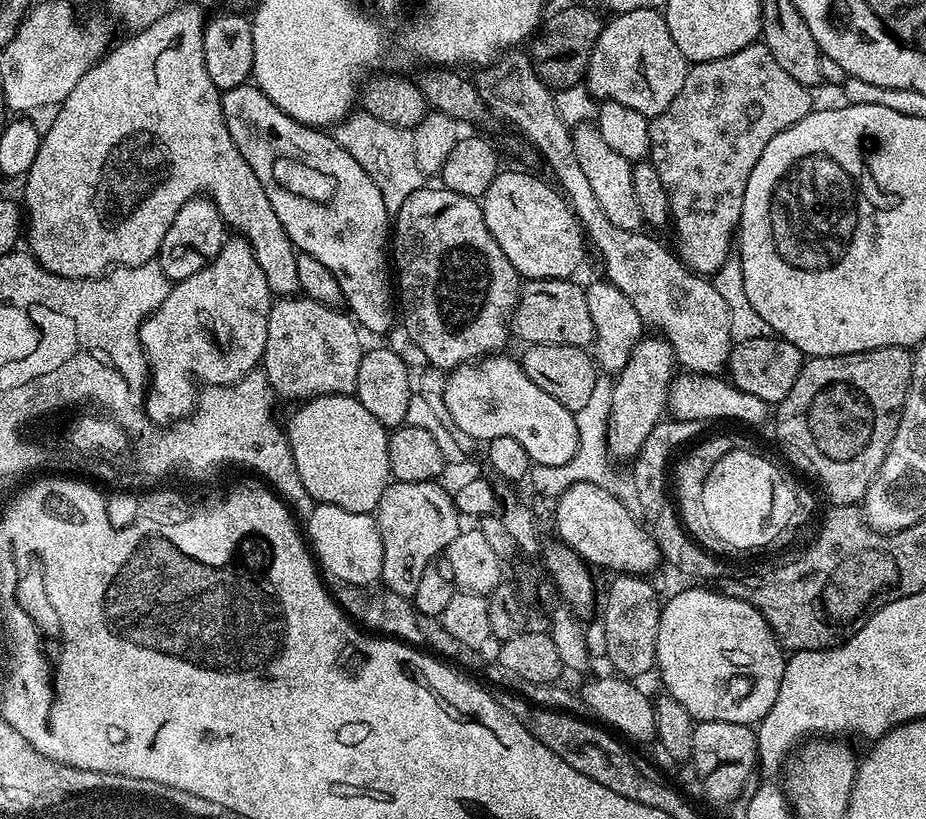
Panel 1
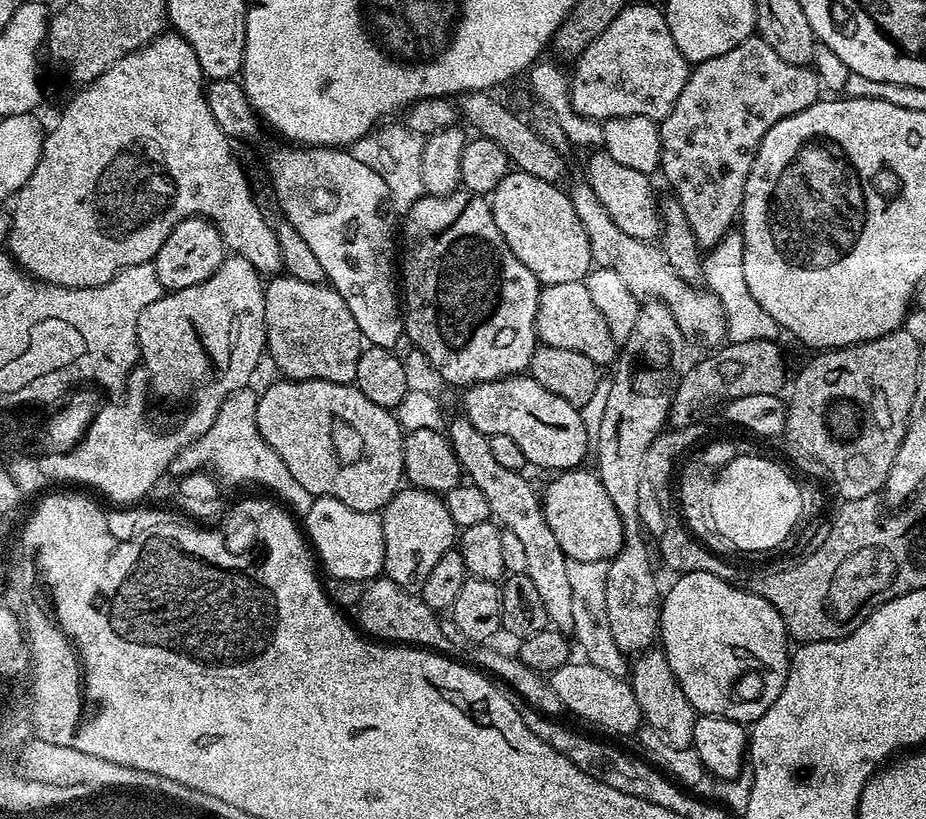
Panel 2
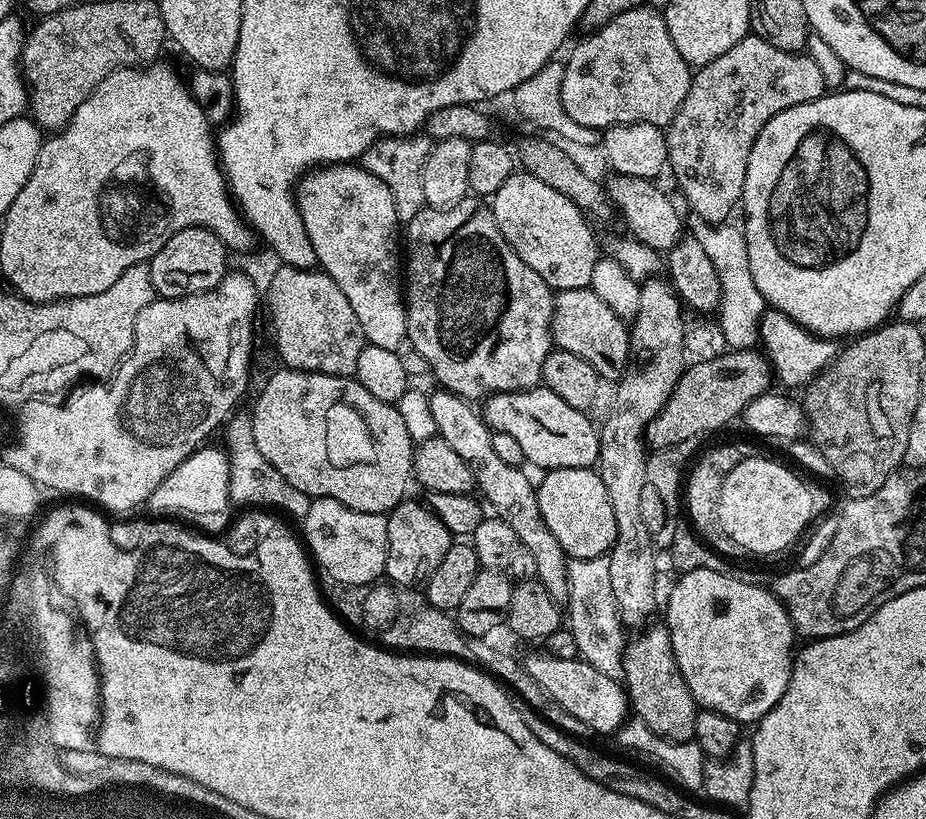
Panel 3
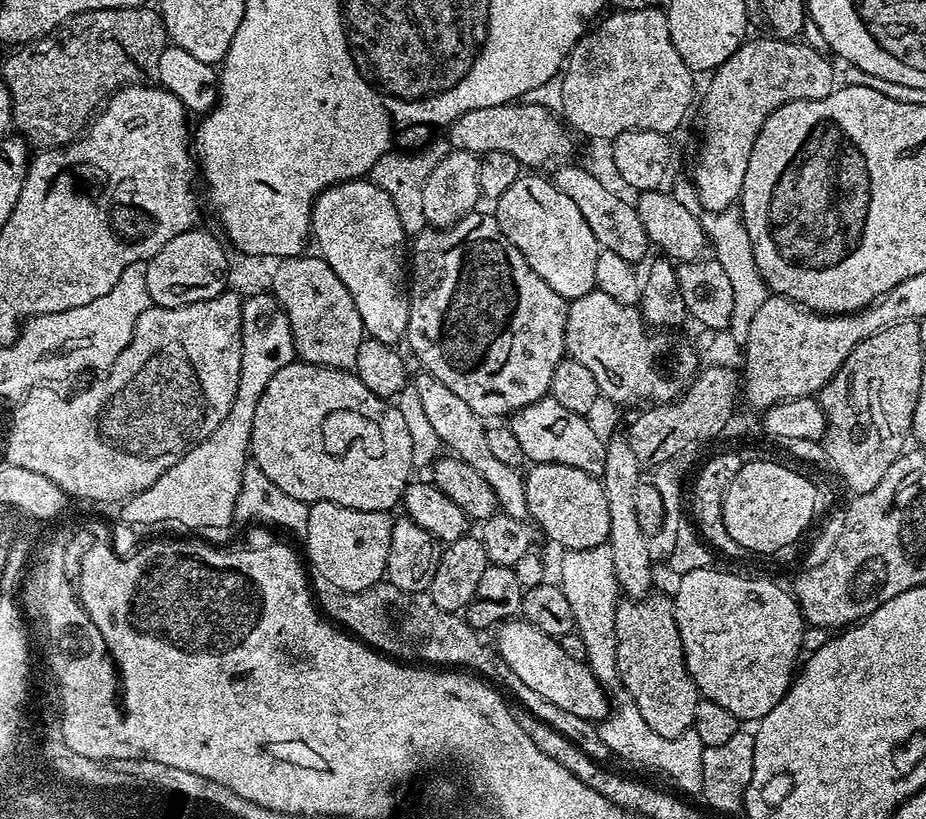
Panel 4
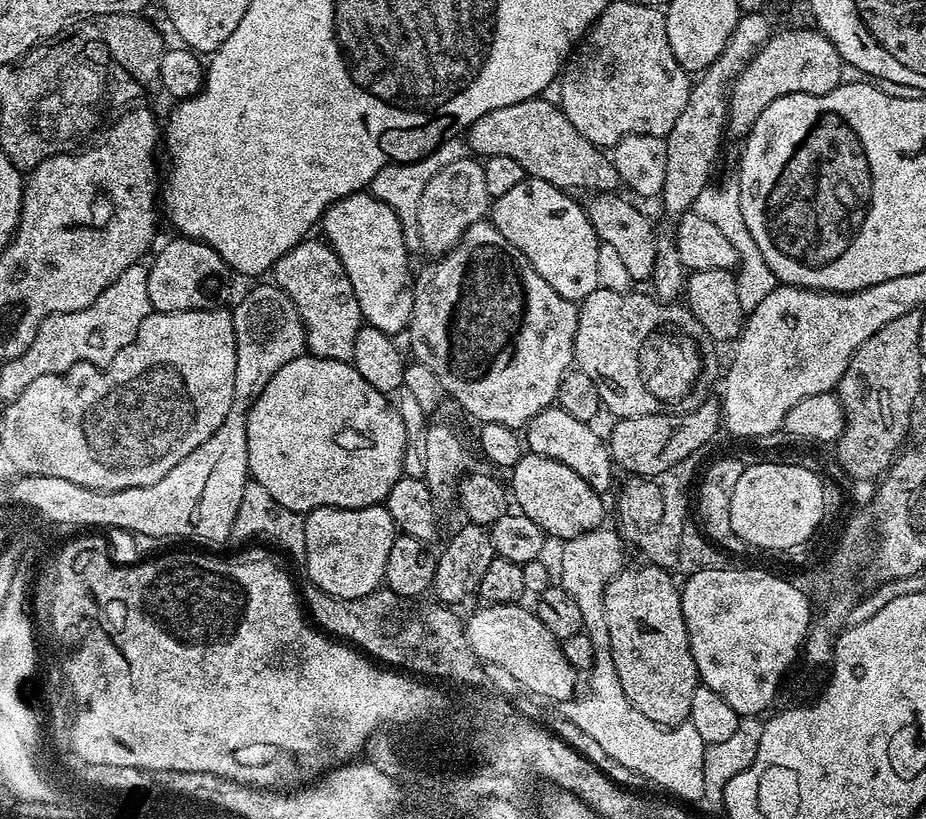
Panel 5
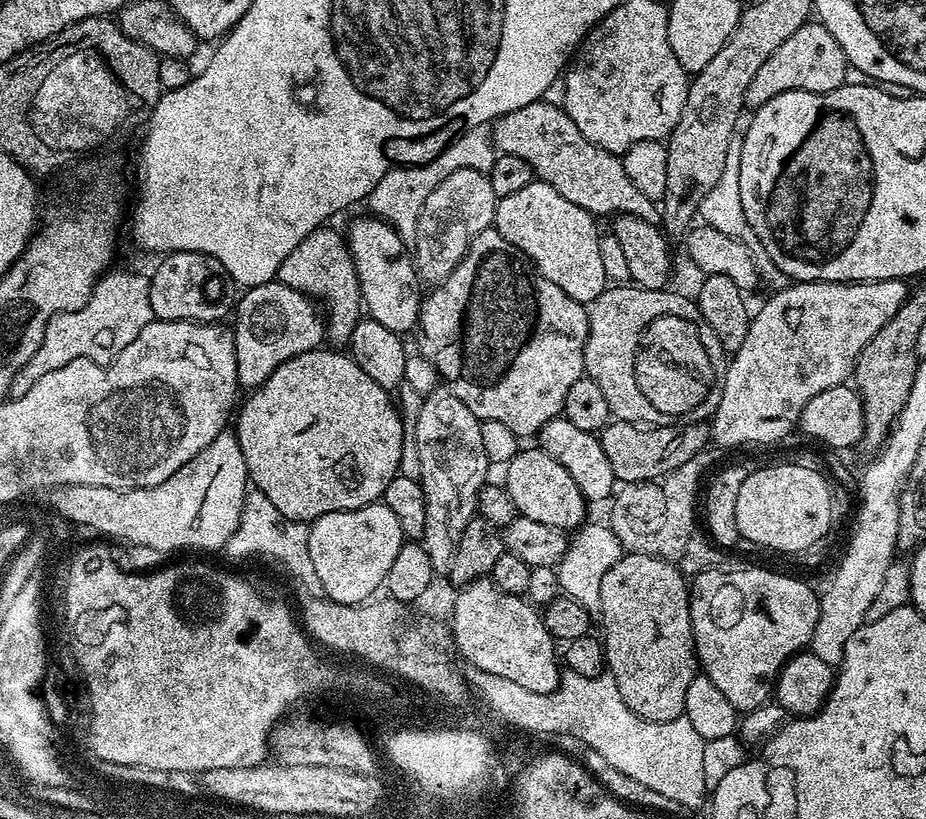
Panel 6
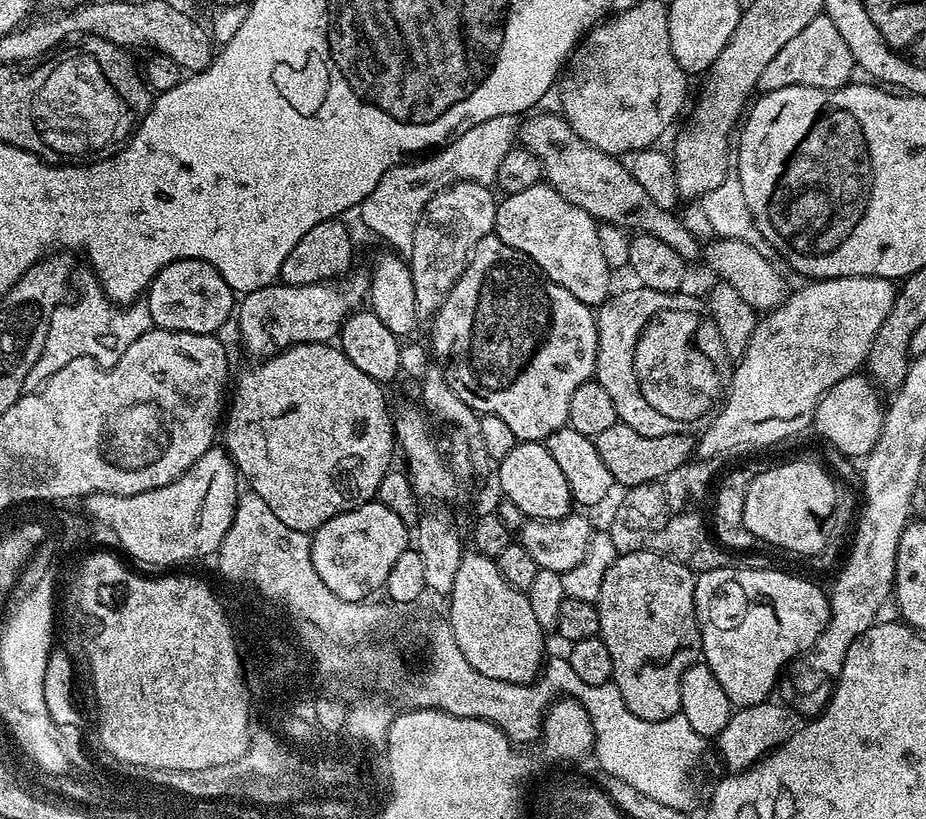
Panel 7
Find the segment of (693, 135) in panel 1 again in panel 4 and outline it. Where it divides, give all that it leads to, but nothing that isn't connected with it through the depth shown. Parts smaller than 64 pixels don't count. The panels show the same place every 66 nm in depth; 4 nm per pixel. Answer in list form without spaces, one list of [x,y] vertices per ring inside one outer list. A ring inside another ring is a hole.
[[[763,38],[764,40],[745,39],[740,48],[734,54],[730,54],[730,58],[726,58],[726,62],[722,62],[722,66],[718,66],[715,72],[707,77],[708,89],[704,92],[704,97],[699,97],[698,108],[700,104],[700,153],[696,156],[696,165],[692,168],[692,184],[696,187],[696,196],[700,199],[700,208],[705,212],[724,212],[731,209],[733,205],[740,199],[740,192],[744,189],[746,182],[746,166],[750,162],[750,150],[754,150],[754,142],[758,138],[758,134],[762,130],[762,126],[766,122],[766,118],[770,118],[770,114],[774,114],[774,110],[778,110],[782,106],[786,106],[795,100],[817,100],[818,98],[826,98],[834,91],[838,84],[838,72],[832,69],[832,64],[819,52],[816,48],[811,48],[808,44],[800,44],[799,39],[794,40],[778,40],[775,38]]]

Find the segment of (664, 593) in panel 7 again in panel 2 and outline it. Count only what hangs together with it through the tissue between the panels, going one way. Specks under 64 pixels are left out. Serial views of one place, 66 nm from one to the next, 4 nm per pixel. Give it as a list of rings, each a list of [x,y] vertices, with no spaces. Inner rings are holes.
[[[663,651],[641,652],[635,660],[630,668],[630,683],[647,727],[660,735],[661,745],[681,750],[692,747],[694,722],[698,714],[694,706],[690,706],[690,698],[682,694],[682,686],[678,686],[678,678],[674,678],[674,670],[670,670],[670,662]]]

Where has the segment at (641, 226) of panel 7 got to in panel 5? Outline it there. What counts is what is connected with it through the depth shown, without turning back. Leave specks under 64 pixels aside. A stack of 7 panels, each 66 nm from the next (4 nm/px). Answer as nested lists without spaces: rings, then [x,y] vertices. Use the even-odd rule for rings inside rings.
[[[535,96],[514,102],[514,106],[498,106],[498,110],[482,114],[482,118],[466,130],[467,147],[480,158],[514,158],[525,176],[542,178],[542,182],[550,182],[556,188],[585,188],[588,194],[613,191],[620,184],[620,176],[611,159],[574,130],[574,122],[566,118],[559,103],[552,101],[551,104],[544,99]]]

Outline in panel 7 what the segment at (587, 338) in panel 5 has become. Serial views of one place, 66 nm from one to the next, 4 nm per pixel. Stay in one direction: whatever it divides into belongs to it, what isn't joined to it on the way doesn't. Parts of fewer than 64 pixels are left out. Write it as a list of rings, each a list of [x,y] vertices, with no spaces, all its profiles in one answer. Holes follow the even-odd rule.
[[[643,286],[628,288],[625,292],[609,295],[596,312],[596,325],[598,326],[598,358],[596,359],[595,380],[610,393],[614,402],[617,421],[630,430],[638,430],[638,434],[650,438],[662,438],[662,434],[682,434],[684,426],[676,426],[662,418],[662,414],[655,412],[644,394],[638,390],[638,380],[634,380],[634,366],[638,356],[638,336],[646,328],[644,320],[660,310],[662,306],[706,306],[705,301],[696,294],[679,292],[659,292]]]

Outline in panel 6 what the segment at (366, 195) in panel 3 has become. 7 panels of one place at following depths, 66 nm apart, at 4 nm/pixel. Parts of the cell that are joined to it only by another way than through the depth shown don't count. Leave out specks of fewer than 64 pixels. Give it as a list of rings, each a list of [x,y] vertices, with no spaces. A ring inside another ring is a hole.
[[[365,217],[354,221],[348,232],[346,231],[348,247],[351,250],[352,260],[355,263],[356,273],[359,278],[363,307],[369,317],[381,322],[382,326],[406,334],[406,331],[411,327],[413,329],[419,323],[421,297],[420,293],[418,294],[418,286],[420,287],[420,279],[416,273],[415,263],[409,253],[408,256],[406,254],[408,252],[407,245],[404,245],[400,235],[388,223],[379,217]]]

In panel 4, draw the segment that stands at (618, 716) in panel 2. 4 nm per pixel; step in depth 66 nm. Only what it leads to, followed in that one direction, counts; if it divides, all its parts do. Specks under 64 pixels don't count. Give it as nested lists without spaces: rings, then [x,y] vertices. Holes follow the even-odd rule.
[[[523,618],[503,621],[495,629],[495,651],[502,662],[506,662],[518,677],[535,693],[542,694],[549,702],[593,722],[602,722],[610,715],[609,693],[600,680],[592,673],[585,661],[570,658],[566,650],[562,650],[559,639],[534,626]]]

